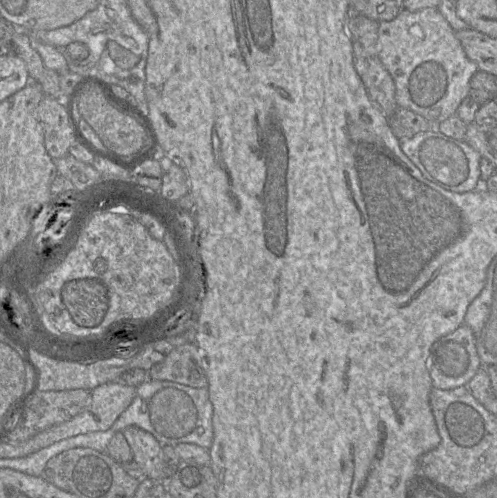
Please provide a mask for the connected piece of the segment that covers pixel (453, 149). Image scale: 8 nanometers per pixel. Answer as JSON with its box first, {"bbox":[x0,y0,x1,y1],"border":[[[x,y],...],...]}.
{"bbox":[400,126,481,193],"border":[[[432,126],[407,139],[400,139],[400,148],[427,180],[453,192],[463,193],[476,189],[480,179],[481,155],[466,141],[446,136]]]}

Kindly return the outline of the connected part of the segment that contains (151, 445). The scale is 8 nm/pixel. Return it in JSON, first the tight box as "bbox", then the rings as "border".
{"bbox":[122,426,165,481],"border":[[[136,426],[125,428],[122,433],[132,450],[133,462],[144,477],[162,481],[165,478],[162,445],[151,433]]]}

